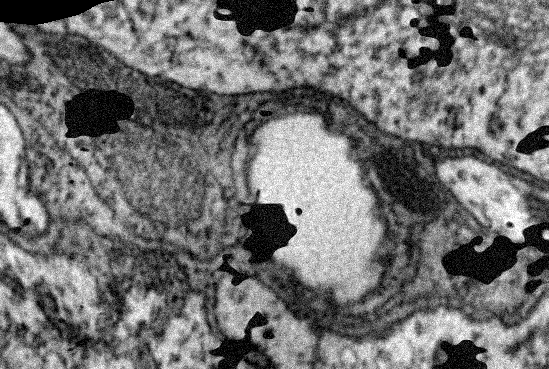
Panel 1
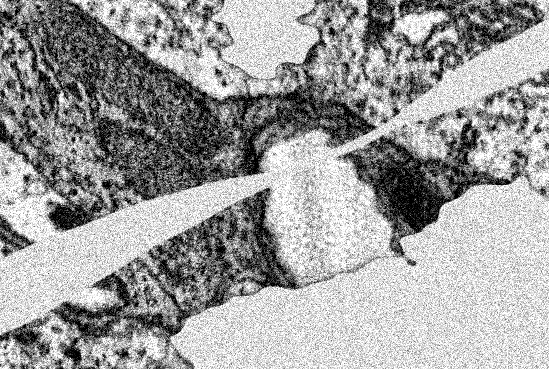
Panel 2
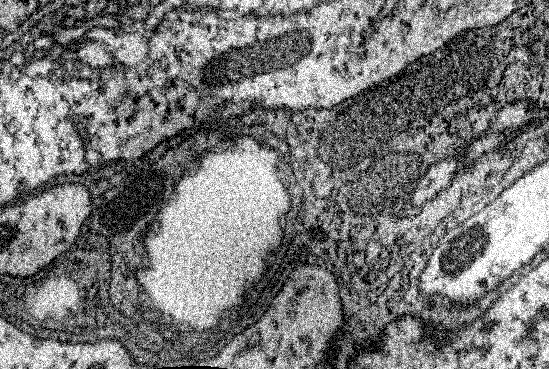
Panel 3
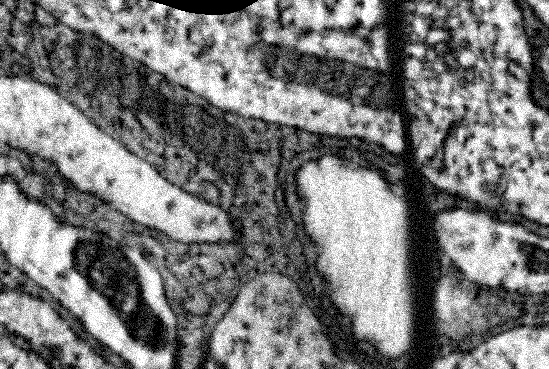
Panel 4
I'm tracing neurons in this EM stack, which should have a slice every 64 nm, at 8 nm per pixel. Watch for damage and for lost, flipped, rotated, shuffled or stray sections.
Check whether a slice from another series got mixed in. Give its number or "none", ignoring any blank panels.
none

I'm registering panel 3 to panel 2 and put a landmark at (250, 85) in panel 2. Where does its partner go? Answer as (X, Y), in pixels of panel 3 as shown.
(295, 92)

